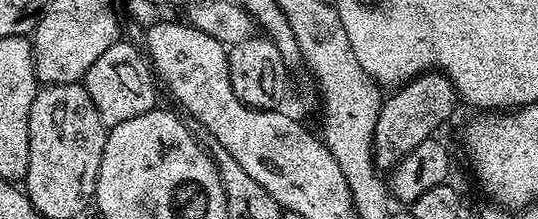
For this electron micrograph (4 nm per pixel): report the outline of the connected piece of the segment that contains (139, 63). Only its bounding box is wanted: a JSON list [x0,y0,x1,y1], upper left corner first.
[82,40,157,128]

